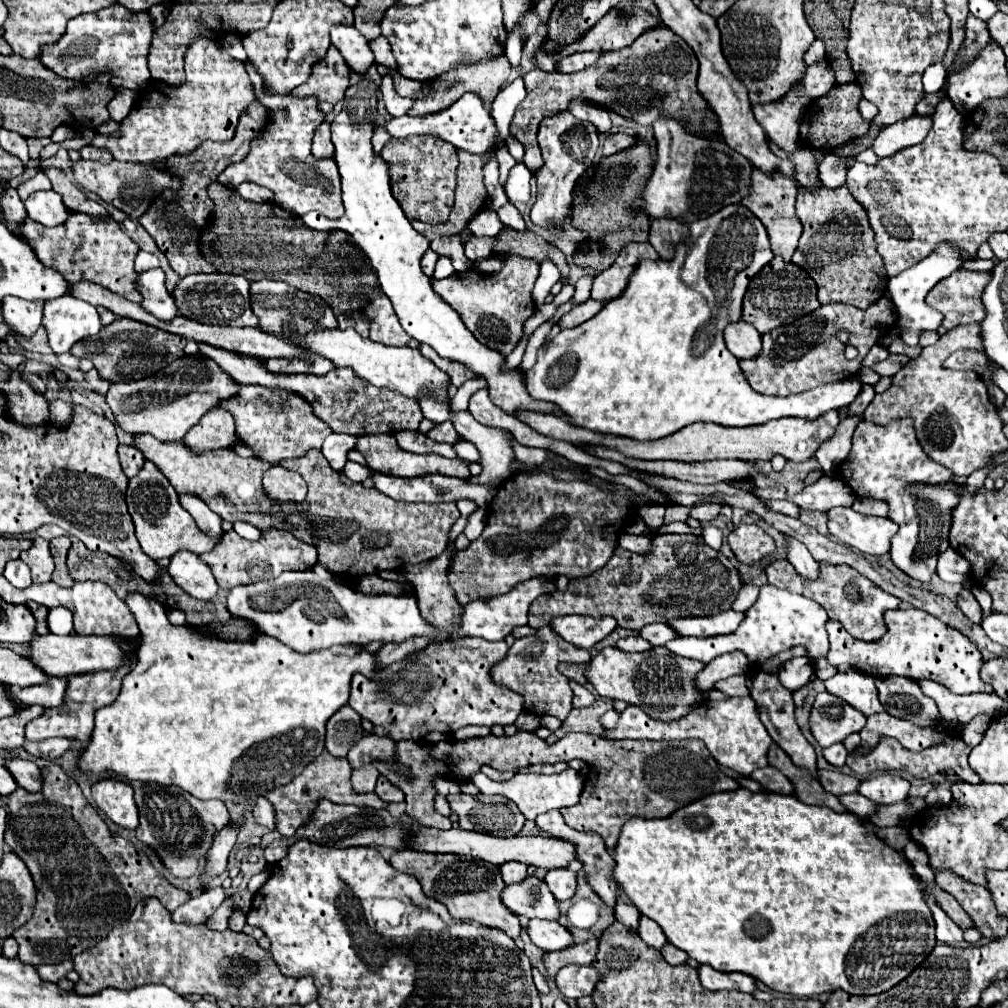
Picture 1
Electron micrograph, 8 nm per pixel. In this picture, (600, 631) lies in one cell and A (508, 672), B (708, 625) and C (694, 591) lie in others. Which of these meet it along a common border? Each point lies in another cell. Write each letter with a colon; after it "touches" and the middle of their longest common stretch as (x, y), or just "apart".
A: touches (565, 639)
B: apart
C: touches (588, 615)

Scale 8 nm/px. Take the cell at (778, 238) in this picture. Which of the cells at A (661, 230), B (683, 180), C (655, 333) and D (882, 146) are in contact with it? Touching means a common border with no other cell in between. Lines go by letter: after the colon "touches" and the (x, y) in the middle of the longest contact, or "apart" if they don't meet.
A: apart
B: touches (751, 186)
C: touches (763, 226)
D: apart

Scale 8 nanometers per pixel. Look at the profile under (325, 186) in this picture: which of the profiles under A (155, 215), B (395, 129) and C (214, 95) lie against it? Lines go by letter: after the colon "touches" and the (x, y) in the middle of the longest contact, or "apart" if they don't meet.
A: touches (254, 140)
B: apart
C: touches (251, 80)

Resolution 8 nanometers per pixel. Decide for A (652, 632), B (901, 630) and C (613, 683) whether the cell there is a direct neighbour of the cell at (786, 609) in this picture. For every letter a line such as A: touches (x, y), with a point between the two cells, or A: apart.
A: touches (673, 639)
B: touches (828, 638)
C: touches (683, 657)

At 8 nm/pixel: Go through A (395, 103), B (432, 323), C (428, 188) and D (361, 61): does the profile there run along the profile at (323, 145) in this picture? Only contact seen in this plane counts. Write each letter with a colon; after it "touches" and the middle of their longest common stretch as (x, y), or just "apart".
A: apart
B: touches (331, 141)
C: apart
D: apart

